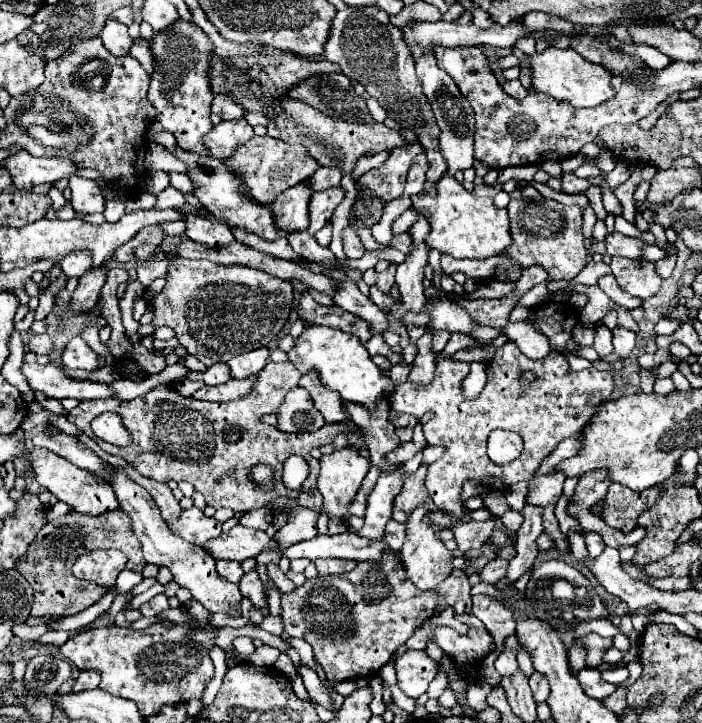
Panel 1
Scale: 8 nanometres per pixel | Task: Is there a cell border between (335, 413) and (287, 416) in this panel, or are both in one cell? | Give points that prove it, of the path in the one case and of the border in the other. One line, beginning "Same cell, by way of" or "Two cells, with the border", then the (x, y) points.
Two cells, with the border (299, 387), (306, 388), (310, 392), (315, 408), (319, 410), (321, 416), (323, 416), (326, 423)

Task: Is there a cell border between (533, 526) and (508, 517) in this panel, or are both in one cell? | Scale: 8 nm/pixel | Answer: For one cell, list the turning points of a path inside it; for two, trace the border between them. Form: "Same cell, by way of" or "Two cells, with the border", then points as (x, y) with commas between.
Two cells, with the border (516, 535), (516, 533), (521, 529), (521, 526), (524, 522), (524, 516), (522, 512)

